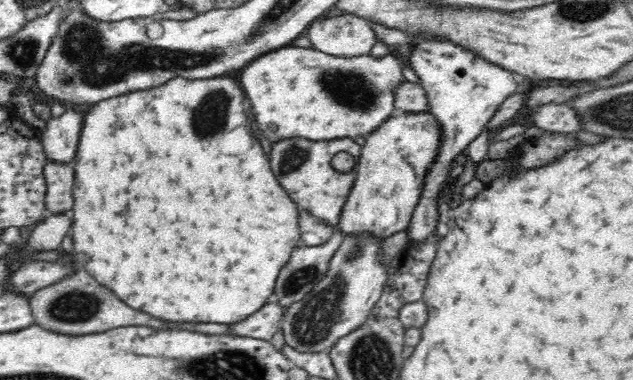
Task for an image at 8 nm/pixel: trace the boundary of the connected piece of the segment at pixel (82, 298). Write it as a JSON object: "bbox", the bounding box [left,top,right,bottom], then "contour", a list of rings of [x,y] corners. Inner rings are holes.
{"bbox":[28,269,229,335],"contour":[[[79,269],[73,277],[59,281],[57,285],[41,288],[32,293],[28,300],[35,316],[35,324],[67,335],[85,335],[87,333],[103,333],[109,329],[122,328],[127,326],[151,327],[153,330],[187,330],[205,335],[225,334],[229,331],[227,324],[221,325],[191,325],[191,323],[167,323],[167,321],[157,321],[149,317],[147,313],[135,311],[129,305],[125,305],[119,297],[113,297],[109,289],[99,285],[93,277],[84,269]]]}

